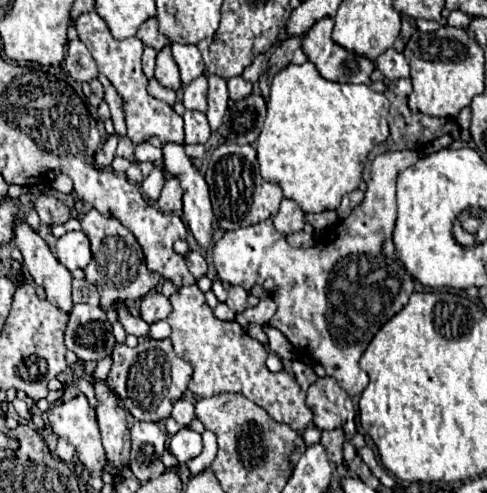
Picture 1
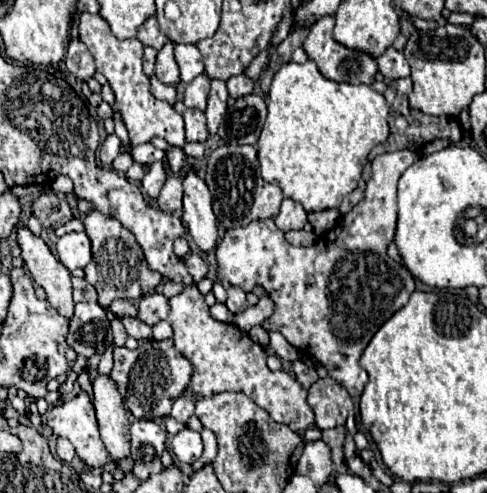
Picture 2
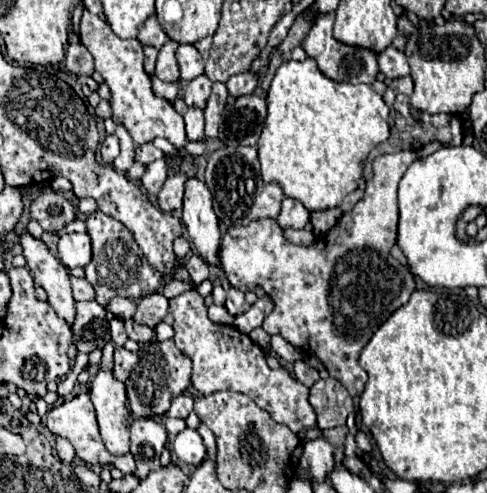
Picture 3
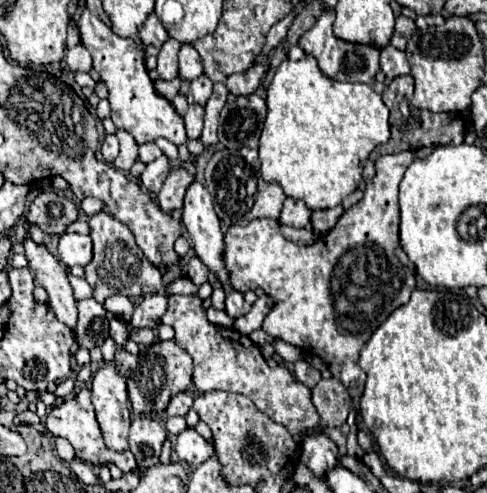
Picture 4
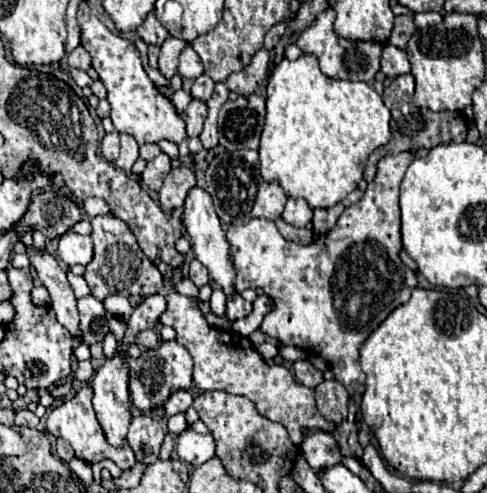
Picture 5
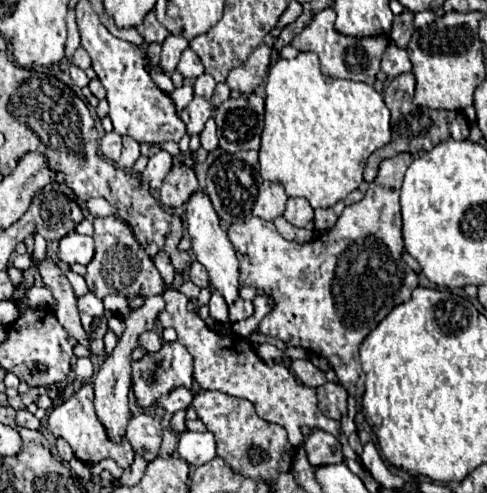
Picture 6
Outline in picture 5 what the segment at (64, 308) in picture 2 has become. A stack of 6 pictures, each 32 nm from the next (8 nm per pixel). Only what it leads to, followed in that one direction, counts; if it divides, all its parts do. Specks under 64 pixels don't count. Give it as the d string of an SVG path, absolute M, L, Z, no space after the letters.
M26 246L26 254L30 258L30 266L36 270L42 286L50 292L50 306L60 324L64 324L72 336L80 338L78 330L78 308L70 282L66 280L64 268L58 264L54 256L46 250L36 250L34 246Z

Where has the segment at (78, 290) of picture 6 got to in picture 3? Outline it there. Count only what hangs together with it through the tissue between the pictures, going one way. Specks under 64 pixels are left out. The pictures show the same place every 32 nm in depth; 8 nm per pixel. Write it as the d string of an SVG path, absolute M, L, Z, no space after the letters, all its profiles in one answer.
M72 276L72 288L74 288L74 300L94 300L94 288L86 278L76 278Z

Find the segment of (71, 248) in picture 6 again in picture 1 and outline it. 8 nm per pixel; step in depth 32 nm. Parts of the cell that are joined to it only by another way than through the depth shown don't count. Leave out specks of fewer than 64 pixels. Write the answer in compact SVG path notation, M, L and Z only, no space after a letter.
M66 232L64 236L60 236L56 242L56 258L70 272L74 272L76 268L86 268L92 260L88 236L84 236L84 232Z

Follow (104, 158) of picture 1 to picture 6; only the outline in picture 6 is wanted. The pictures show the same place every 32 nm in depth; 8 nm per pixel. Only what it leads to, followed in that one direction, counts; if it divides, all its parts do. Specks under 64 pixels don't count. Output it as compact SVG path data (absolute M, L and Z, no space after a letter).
M108 132L108 134L102 138L102 142L100 142L100 150L102 150L102 154L104 154L108 160L116 162L116 160L120 158L120 150L122 150L120 134Z

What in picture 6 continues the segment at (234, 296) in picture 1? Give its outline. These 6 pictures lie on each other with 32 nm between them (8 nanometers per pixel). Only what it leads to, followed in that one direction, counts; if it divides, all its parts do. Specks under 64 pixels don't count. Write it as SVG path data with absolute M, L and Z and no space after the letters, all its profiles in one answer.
M240 298L240 300L236 300L236 304L230 304L230 306L228 306L228 318L230 318L230 322L246 320L252 312L254 312L252 302L242 300L242 298Z

